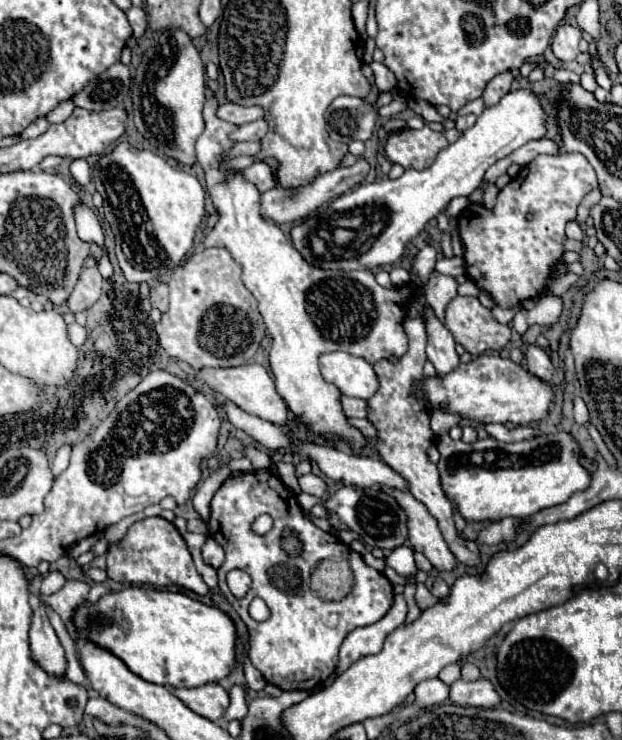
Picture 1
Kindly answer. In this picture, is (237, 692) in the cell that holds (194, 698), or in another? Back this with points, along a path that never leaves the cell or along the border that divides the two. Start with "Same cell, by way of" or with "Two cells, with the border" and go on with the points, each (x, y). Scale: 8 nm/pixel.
Two cells, with the border (221, 723), (223, 715), (225, 714), (227, 707), (229, 707), (230, 705), (230, 693)

